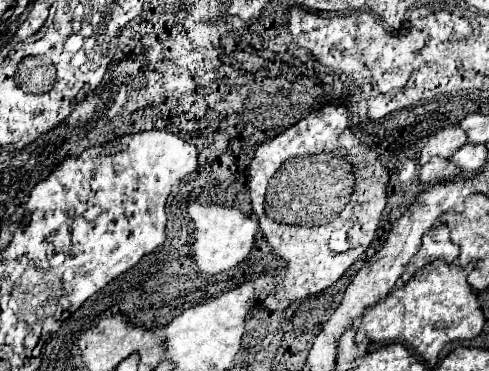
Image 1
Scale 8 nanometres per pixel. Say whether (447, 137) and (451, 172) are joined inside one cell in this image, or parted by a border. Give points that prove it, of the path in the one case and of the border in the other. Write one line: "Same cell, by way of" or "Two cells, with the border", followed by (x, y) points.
Two cells, with the border (421, 169), (422, 166), (424, 166), (424, 164), (427, 164), (433, 157), (439, 156), (442, 158), (451, 159)

